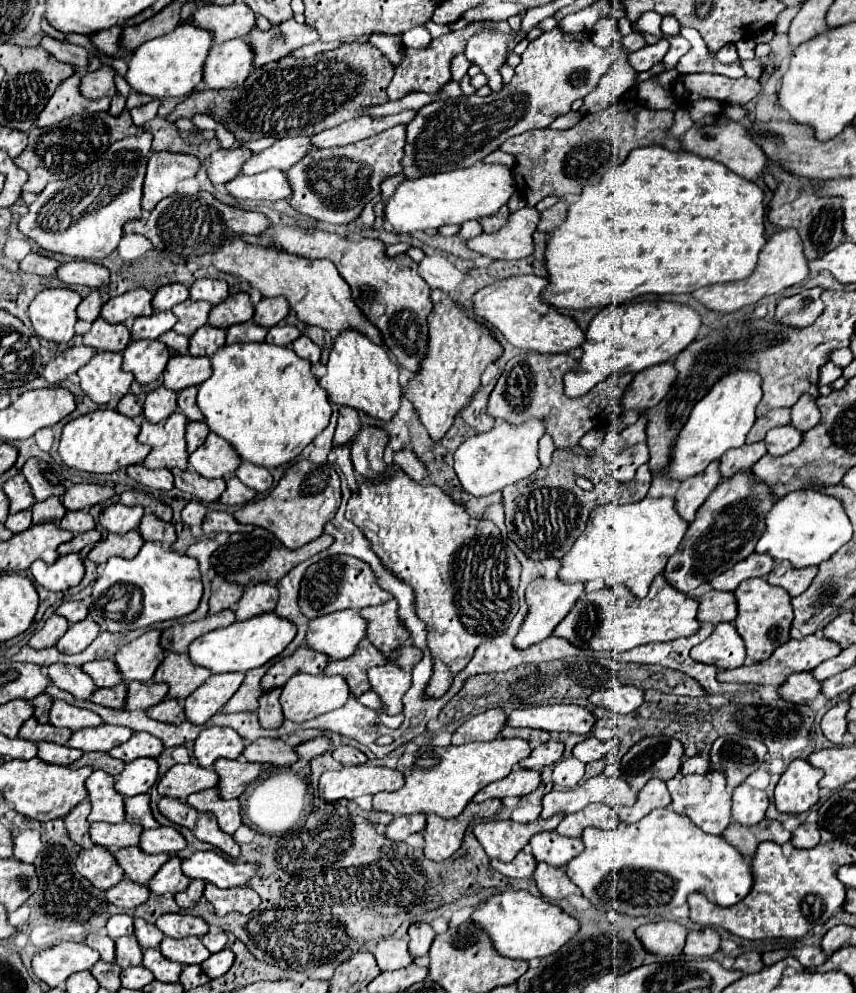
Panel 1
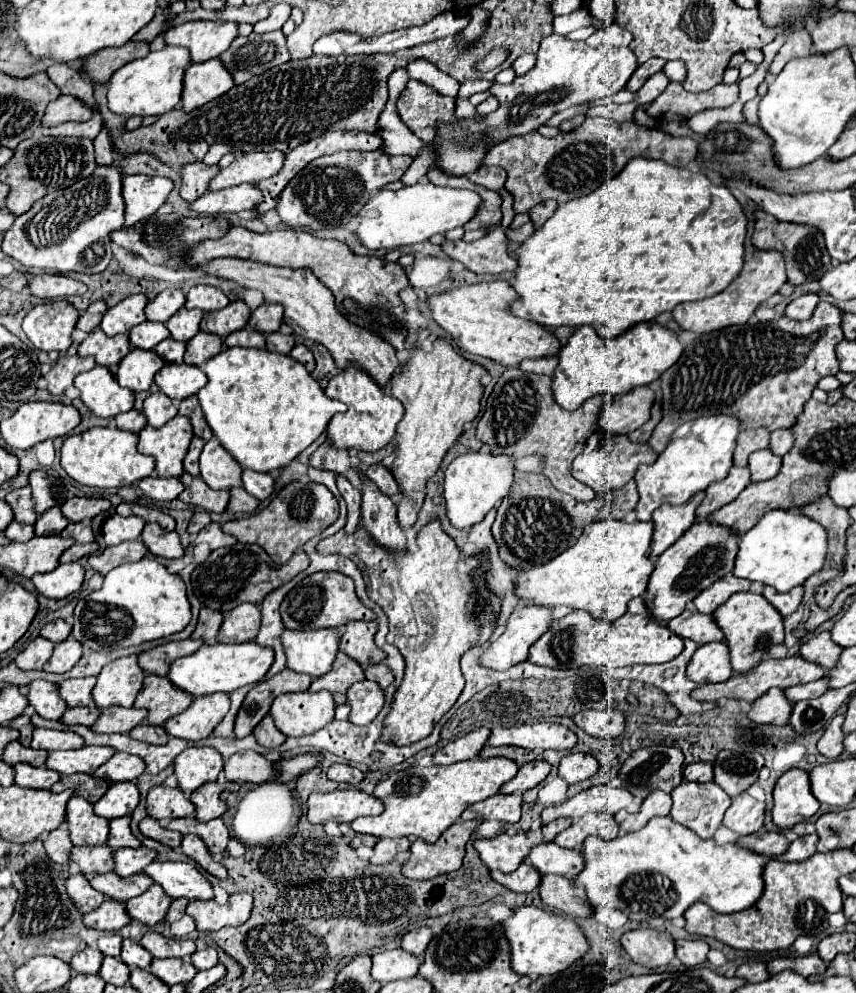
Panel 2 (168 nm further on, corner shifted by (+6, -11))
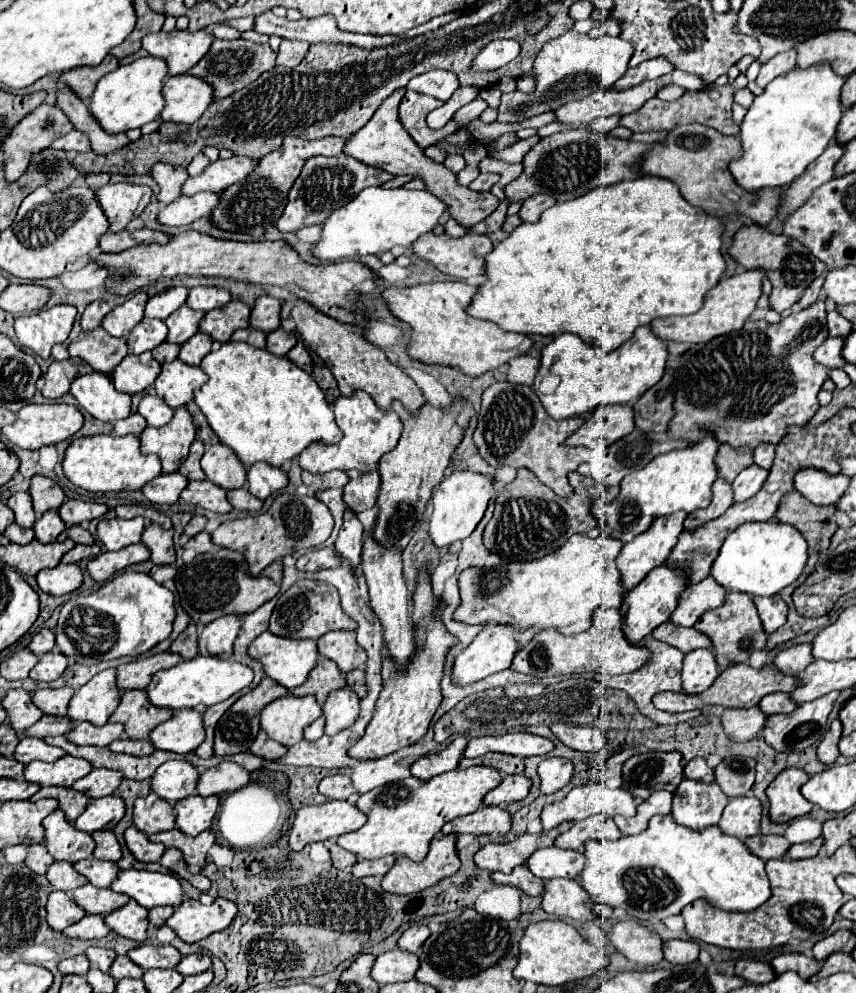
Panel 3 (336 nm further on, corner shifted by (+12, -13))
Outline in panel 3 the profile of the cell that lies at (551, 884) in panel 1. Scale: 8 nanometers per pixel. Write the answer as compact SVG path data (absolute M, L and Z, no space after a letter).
M568 879L546 881L542 909L550 915L570 917L576 921L590 921L594 915L590 895L576 881Z

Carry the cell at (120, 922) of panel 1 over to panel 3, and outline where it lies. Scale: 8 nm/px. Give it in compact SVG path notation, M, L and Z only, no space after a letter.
M88 947L86 949L86 957L90 959L90 963L102 971L108 971L116 953L112 949L106 949L106 947Z

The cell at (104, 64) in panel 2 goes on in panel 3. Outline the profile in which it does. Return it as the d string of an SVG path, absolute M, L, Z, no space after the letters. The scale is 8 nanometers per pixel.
M106 55L104 63L96 65L96 67L78 67L76 71L66 71L64 75L60 75L60 81L68 83L70 89L84 101L90 99L96 83L100 81L100 77L104 77L106 73L118 69L120 61L114 55Z

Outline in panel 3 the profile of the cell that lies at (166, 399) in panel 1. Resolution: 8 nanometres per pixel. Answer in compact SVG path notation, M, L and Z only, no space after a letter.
M144 395L144 399L138 405L138 413L148 421L150 427L166 425L174 415L174 411L158 395Z

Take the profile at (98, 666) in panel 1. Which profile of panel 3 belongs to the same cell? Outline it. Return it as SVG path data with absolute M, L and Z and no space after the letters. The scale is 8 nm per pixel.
M60 687L60 689L38 689L32 695L32 701L46 713L46 715L58 715L64 717L68 713L68 703L74 695L72 687Z

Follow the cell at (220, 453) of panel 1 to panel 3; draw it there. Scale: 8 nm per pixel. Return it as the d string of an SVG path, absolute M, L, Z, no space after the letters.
M222 443L210 445L206 449L202 457L202 469L206 473L206 479L226 491L238 489L246 483L246 469L238 461L236 453Z

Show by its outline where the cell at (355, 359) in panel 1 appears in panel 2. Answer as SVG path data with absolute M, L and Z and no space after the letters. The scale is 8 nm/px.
M348 367L338 377L334 377L326 387L326 395L348 405L348 413L334 417L326 429L328 441L334 449L378 451L392 441L396 427L404 417L402 403L394 397L386 397L384 391L372 381L372 377L368 377L358 367Z

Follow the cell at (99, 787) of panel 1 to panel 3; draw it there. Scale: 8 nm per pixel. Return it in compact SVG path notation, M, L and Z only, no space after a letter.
M60 809L48 815L42 825L46 829L46 847L54 859L76 863L92 855L96 847L92 843L92 835L76 829L74 823L66 821L66 815Z

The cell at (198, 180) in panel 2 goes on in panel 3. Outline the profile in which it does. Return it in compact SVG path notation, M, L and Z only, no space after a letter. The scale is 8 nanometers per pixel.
M156 163L156 167L152 167L150 173L156 179L156 183L160 185L158 199L164 205L168 205L168 203L172 203L180 197L182 183L190 177L184 167L172 167L172 165L166 165L166 163Z

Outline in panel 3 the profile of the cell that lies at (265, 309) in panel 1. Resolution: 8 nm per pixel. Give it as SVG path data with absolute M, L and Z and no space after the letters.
M260 295L250 313L250 325L264 333L278 329L280 327L280 301L270 295Z

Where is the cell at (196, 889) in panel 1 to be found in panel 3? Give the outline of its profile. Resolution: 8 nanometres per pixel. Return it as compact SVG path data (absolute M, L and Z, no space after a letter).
M168 905L168 907L156 907L156 909L152 909L150 915L148 915L150 927L152 927L152 929L154 929L154 927L162 927L172 913L174 913L174 907L170 907L170 905Z

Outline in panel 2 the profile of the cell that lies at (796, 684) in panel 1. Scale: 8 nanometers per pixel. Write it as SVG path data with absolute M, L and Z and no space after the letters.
M770 689L764 697L758 697L752 703L752 709L746 713L748 719L756 725L786 725L792 705L786 703L782 689Z

